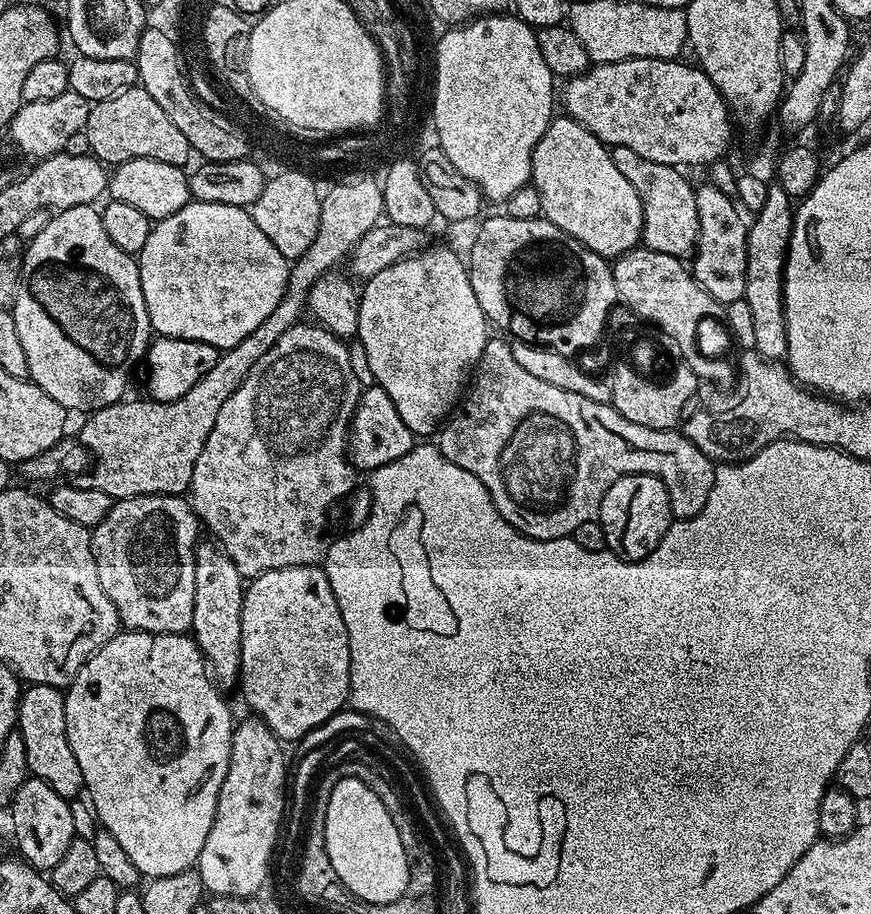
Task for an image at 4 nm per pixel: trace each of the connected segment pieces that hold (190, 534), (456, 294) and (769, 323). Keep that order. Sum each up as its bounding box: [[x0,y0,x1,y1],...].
[[91,495,198,634],[356,247,490,437],[744,182,794,361]]

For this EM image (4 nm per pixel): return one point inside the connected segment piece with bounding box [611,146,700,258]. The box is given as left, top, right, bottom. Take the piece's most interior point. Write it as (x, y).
(670, 225)

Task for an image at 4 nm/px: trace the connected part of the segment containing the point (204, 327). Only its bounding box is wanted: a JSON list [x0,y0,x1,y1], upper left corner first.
[138,200,290,350]

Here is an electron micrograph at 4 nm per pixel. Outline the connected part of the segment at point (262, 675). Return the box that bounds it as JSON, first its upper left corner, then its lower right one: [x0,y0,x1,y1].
[239,564,350,742]

